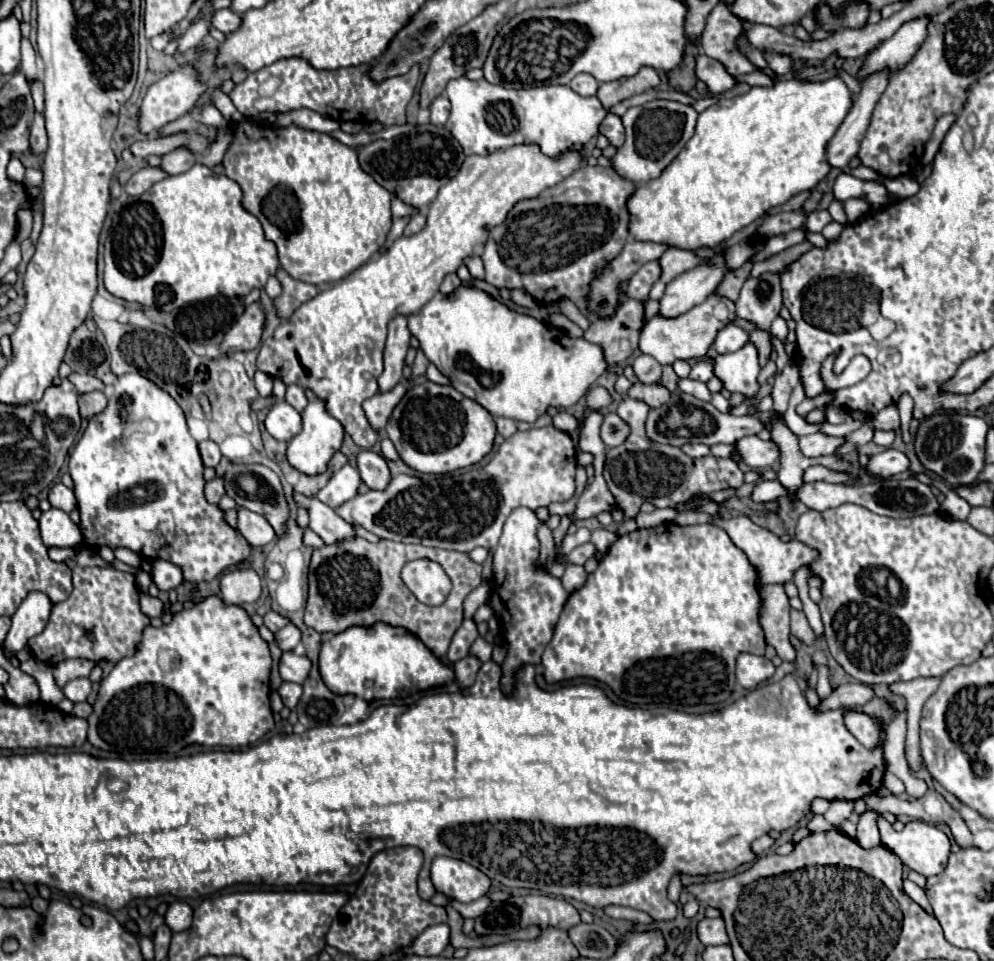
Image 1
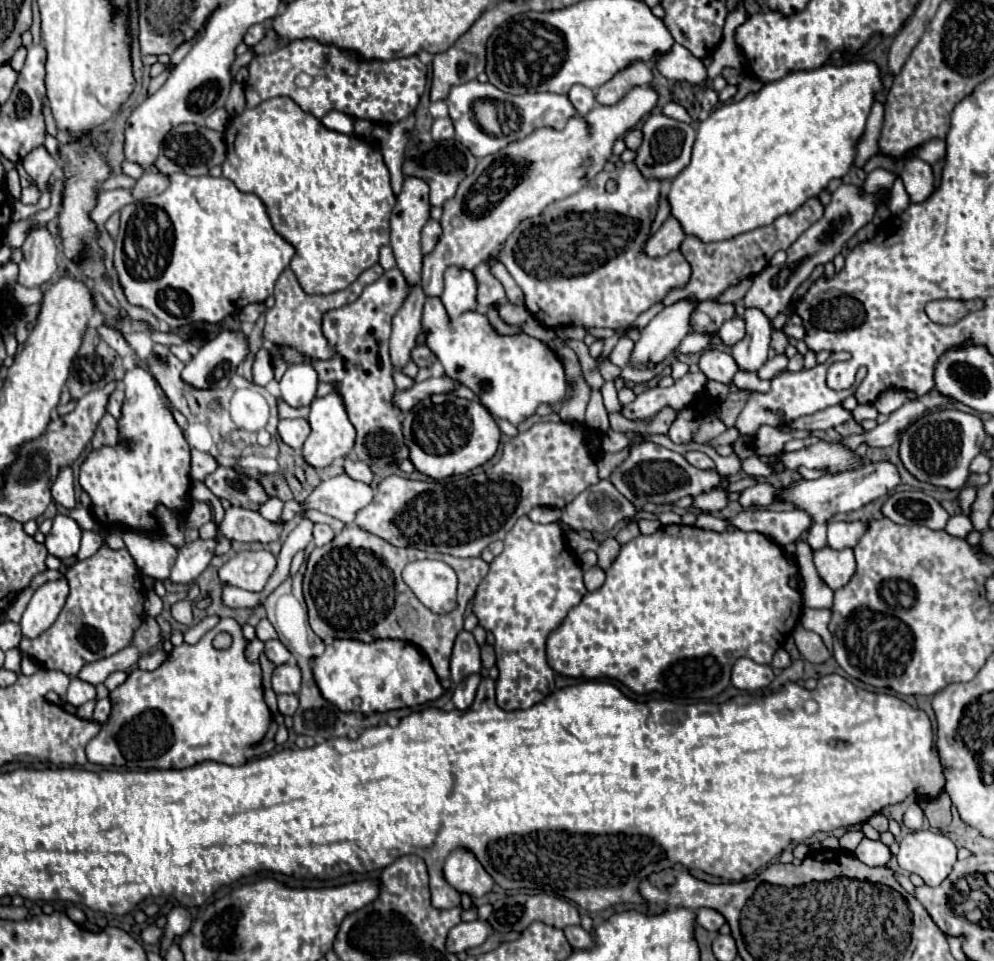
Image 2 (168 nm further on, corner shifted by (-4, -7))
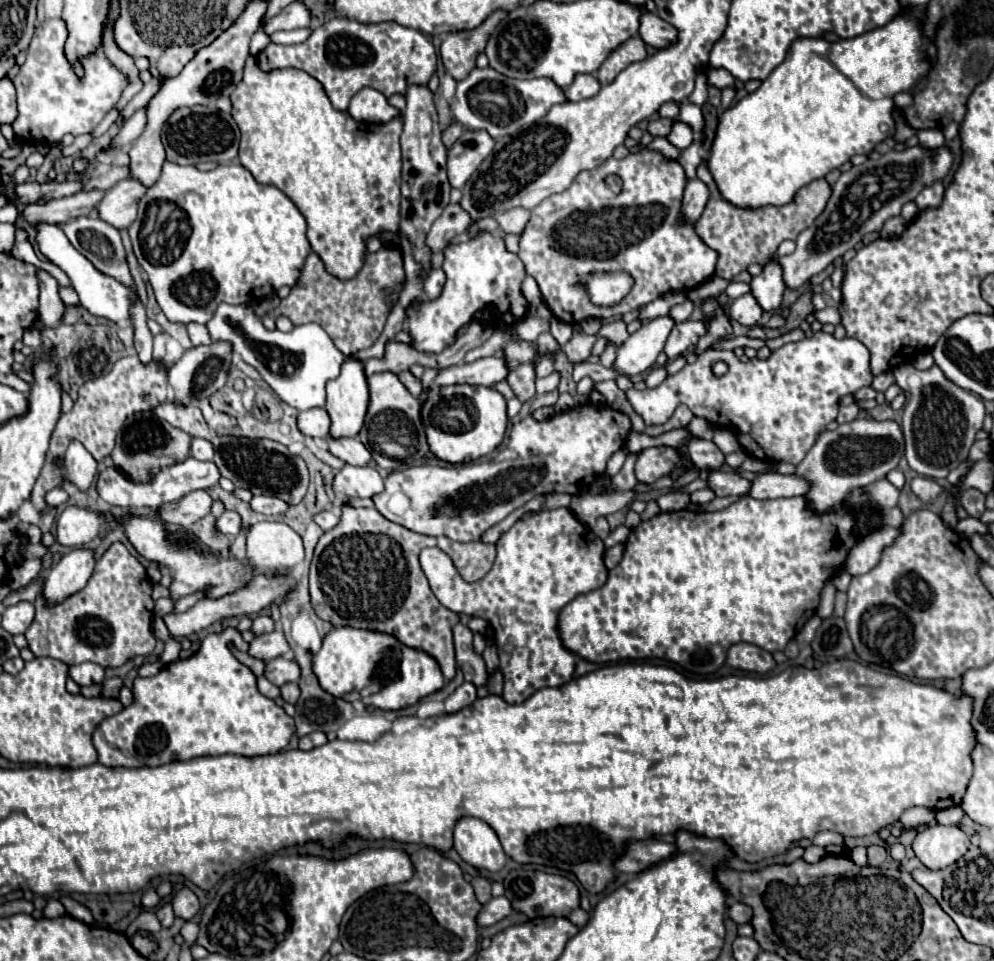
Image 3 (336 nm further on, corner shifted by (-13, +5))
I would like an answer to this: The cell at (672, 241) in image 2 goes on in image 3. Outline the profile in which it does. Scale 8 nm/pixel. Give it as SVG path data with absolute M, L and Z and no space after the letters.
M697 177L689 179L687 189L685 189L685 197L683 197L683 217L685 217L685 221L695 223L701 217L707 201L709 201L707 185Z

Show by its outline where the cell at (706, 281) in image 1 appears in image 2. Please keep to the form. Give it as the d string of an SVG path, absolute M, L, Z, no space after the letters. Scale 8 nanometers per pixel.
M684 299L676 305L664 307L644 329L640 341L634 345L630 365L644 369L648 361L658 363L690 333L690 315L696 309L696 301Z

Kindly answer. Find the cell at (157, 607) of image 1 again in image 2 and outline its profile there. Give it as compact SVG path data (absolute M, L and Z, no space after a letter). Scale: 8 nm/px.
M148 591L148 593L146 593L144 613L146 613L148 617L158 617L158 615L162 613L162 599L160 599L154 591Z

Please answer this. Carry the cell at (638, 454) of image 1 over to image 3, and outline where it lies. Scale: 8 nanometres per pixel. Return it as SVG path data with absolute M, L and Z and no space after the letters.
M673 447L643 449L635 461L635 477L641 483L653 483L683 463L687 465L687 461Z

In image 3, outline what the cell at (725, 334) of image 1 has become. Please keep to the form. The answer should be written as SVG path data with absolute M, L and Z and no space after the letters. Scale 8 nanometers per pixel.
M745 293L743 297L731 303L731 317L741 325L753 327L761 319L761 315L763 315L763 309L761 305L757 305L757 299L753 297L753 293Z

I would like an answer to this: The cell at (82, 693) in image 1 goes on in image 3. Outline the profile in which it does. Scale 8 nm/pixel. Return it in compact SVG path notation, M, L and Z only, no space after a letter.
M81 663L81 665L71 665L69 667L69 677L83 685L93 685L93 683L101 683L105 679L105 669L97 663Z

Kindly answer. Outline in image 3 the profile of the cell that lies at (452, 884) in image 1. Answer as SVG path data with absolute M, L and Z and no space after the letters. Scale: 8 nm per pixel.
M461 817L453 831L455 851L463 861L477 869L499 871L503 869L507 855L499 843L497 833L481 819Z

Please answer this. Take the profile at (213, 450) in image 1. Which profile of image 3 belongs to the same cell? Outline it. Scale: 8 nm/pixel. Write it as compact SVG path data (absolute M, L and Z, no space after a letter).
M193 439L191 443L191 455L199 461L211 461L213 459L213 447L205 439Z

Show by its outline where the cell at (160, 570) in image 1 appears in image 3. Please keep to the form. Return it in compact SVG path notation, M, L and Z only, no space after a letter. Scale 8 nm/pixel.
M225 511L219 521L217 521L217 529L225 535L237 535L241 531L241 517L235 511Z

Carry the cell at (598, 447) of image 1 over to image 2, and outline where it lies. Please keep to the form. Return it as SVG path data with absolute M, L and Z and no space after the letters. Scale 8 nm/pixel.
M592 391L592 397L590 397L588 409L586 409L586 427L592 427L596 431L606 431L610 427L608 411L602 403L600 391Z

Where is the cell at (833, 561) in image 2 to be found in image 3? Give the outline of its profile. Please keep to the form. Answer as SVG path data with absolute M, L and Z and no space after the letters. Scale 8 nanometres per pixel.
M883 527L869 533L851 549L845 561L845 571L849 575L869 573L869 569L873 569L881 559L881 549L885 549L885 545L893 545L893 541L897 539L897 533L901 533L901 529L897 527Z

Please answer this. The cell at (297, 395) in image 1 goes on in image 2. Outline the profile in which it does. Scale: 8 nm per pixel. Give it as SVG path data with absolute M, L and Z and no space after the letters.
M300 363L288 367L280 381L280 397L290 405L290 407L304 407L310 405L316 393L318 377L312 365Z

